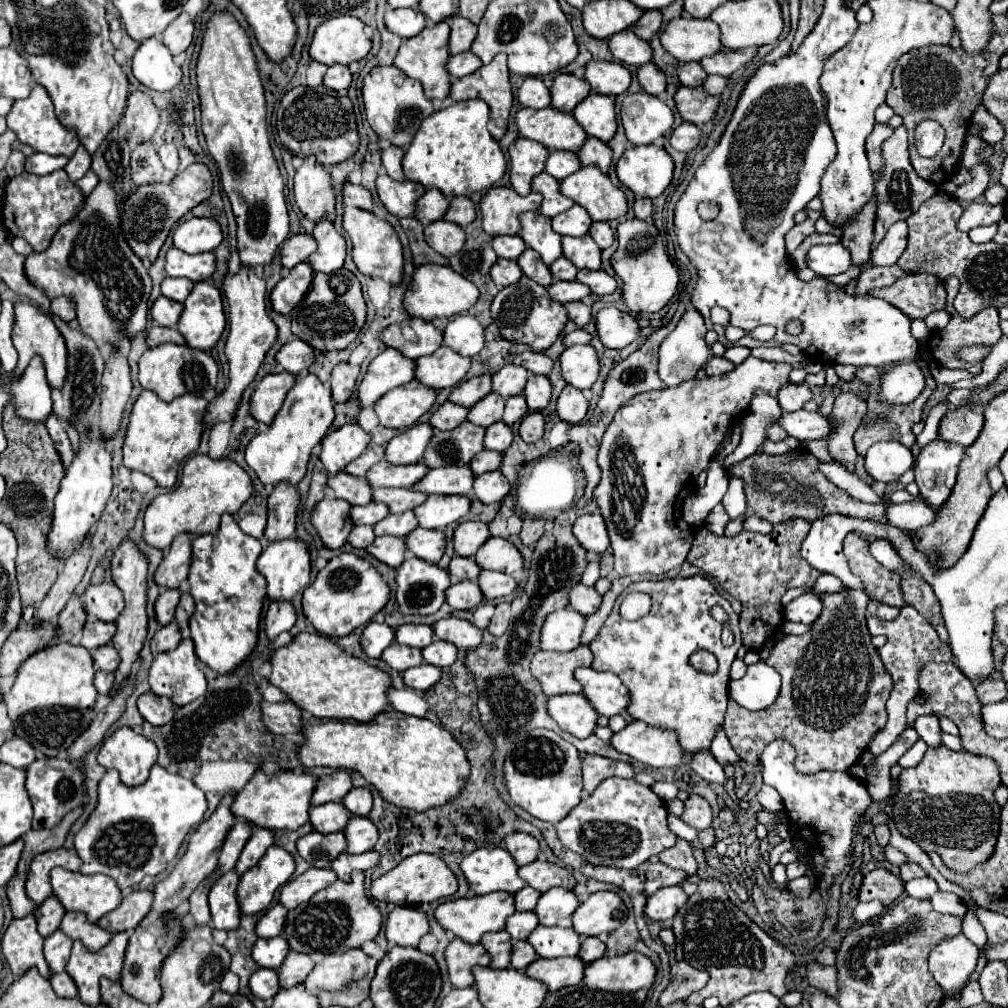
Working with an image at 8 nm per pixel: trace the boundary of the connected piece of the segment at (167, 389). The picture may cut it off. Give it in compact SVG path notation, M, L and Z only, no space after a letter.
M162 343L158 347L150 347L144 351L144 355L138 361L138 381L142 389L154 391L160 399L172 401L180 395L198 395L208 401L216 395L216 383L218 383L218 367L216 361L206 353L192 349L188 345L174 345L174 343Z

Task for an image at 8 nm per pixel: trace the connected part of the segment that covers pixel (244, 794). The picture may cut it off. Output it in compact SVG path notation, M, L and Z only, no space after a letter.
M256 771L254 777L246 783L246 787L234 797L232 813L234 817L244 819L254 827L264 827L268 831L294 831L308 823L308 809L312 789L316 785L316 777L302 771L284 771L282 775L266 775L264 771Z

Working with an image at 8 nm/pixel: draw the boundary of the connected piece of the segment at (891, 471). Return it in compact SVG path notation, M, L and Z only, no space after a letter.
M880 441L868 449L866 473L874 481L892 483L912 467L912 451L898 441Z

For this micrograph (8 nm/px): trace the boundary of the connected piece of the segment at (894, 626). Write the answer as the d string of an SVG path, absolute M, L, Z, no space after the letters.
M902 607L900 615L892 621L884 621L880 629L882 629L882 635L888 637L888 643L882 649L878 649L878 653L882 657L888 673L892 673L894 689L892 689L892 695L890 695L888 707L886 707L888 709L888 723L884 729L880 729L880 733L876 733L876 737L867 748L876 756L886 751L898 739L898 735L908 727L906 725L906 705L918 693L920 669L928 661L950 661L952 659L950 647L938 639L938 633L934 631L934 627L914 607Z

